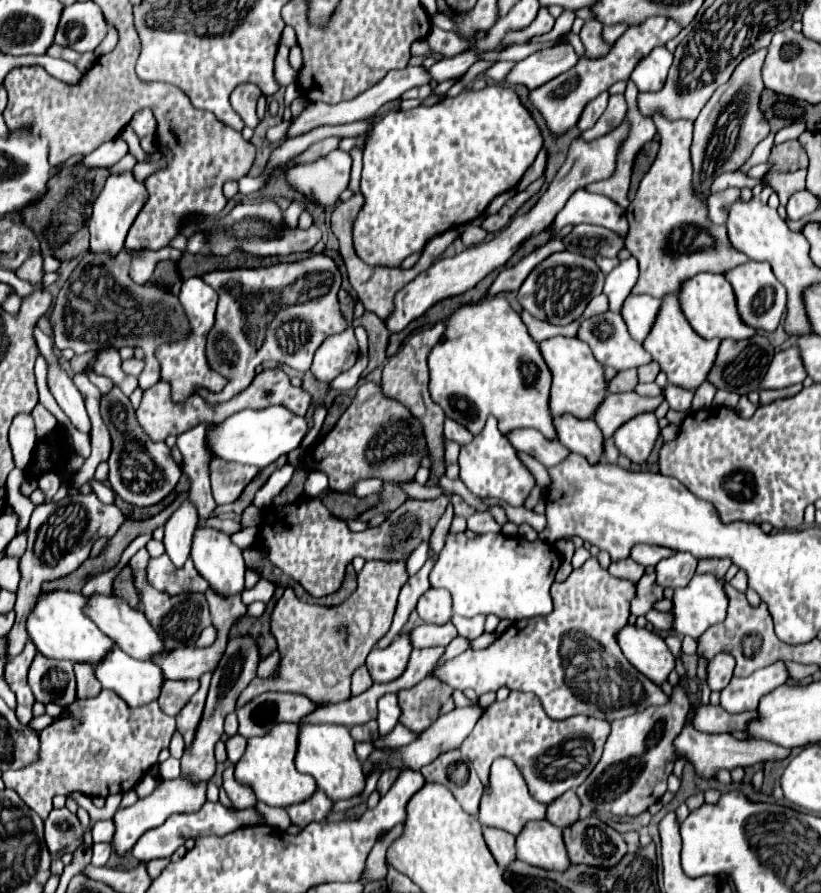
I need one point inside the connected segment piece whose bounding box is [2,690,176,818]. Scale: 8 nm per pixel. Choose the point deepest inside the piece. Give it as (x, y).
(99, 746)

